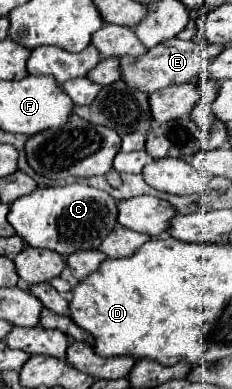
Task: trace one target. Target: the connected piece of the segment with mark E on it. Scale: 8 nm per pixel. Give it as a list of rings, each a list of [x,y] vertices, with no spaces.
[[[174,37],[174,39],[168,39],[168,41],[148,49],[140,57],[130,57],[130,55],[120,57],[120,73],[128,87],[132,87],[136,91],[144,91],[144,93],[154,93],[168,85],[190,83],[200,73],[200,61],[202,61],[200,51],[202,49],[198,43],[182,41],[182,39]]]

